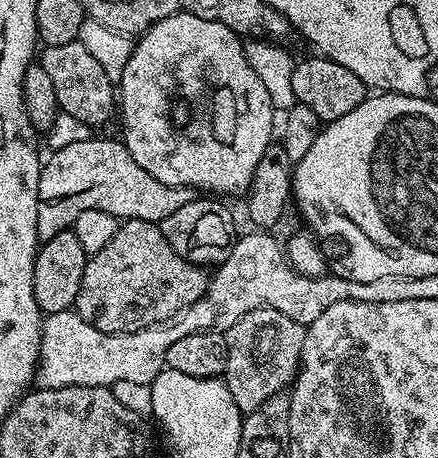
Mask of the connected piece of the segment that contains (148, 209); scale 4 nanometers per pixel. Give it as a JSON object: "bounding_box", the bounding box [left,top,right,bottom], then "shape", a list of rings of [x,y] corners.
{"bounding_box":[37,138,196,240],"shape":[[[118,138],[75,139],[57,148],[48,159],[46,156],[39,168],[37,233],[44,240],[74,228],[85,209],[101,209],[101,213],[109,213],[120,221],[140,219],[159,224],[195,198],[196,188],[165,185],[153,173],[145,173]]]}

